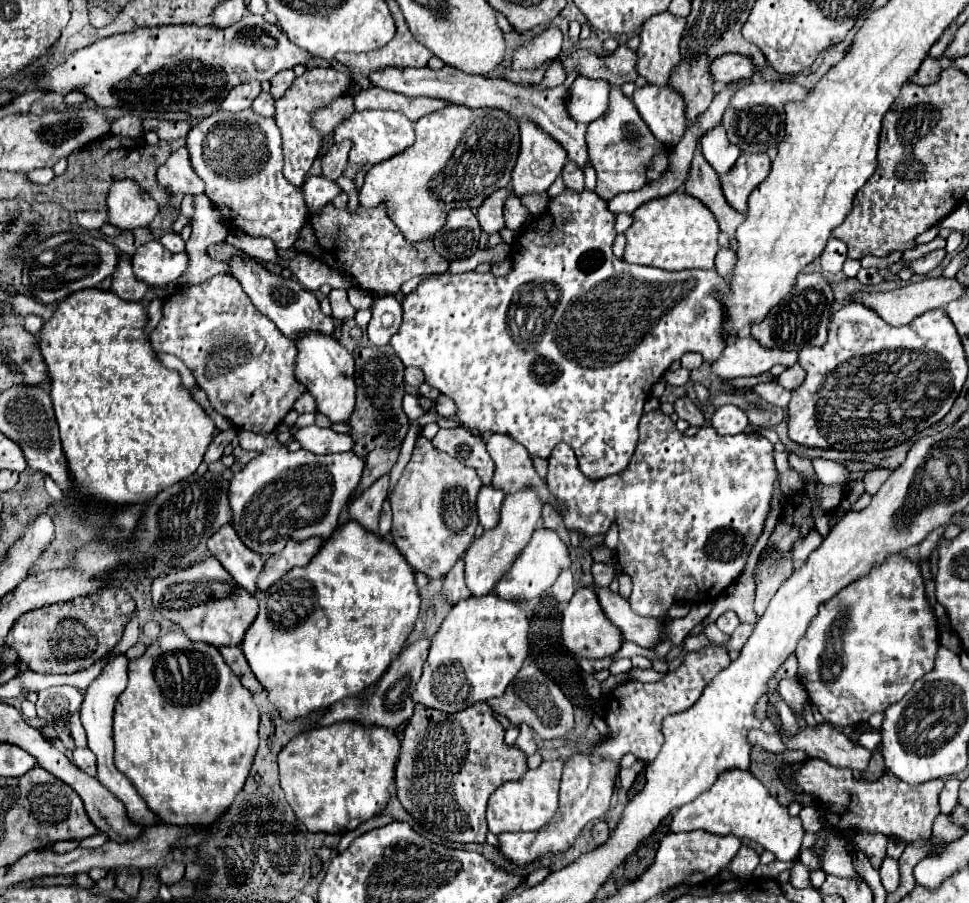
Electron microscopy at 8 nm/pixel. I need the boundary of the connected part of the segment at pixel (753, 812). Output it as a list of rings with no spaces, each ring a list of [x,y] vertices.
[[[726,770],[726,774],[718,774],[718,782],[714,782],[714,786],[710,790],[706,790],[704,794],[698,796],[698,800],[682,806],[670,820],[670,830],[680,832],[680,830],[706,830],[710,834],[718,834],[718,836],[728,836],[734,834],[740,840],[752,840],[762,844],[766,850],[774,852],[778,860],[794,860],[798,856],[800,844],[802,844],[802,836],[804,836],[804,828],[800,818],[790,818],[788,810],[784,806],[780,806],[770,792],[764,788],[764,784],[752,776],[748,770]]]

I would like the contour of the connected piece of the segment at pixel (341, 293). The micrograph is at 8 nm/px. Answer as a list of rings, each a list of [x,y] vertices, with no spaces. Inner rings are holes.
[[[330,290],[328,300],[330,300],[330,306],[332,306],[332,316],[334,316],[336,320],[354,318],[356,310],[350,306],[350,302],[348,302],[348,298],[346,298],[346,290]]]

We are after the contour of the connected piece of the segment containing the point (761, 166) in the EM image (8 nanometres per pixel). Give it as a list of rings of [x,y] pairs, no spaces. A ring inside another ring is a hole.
[[[740,154],[734,168],[720,176],[722,190],[730,206],[738,212],[748,210],[750,192],[770,174],[768,154]]]

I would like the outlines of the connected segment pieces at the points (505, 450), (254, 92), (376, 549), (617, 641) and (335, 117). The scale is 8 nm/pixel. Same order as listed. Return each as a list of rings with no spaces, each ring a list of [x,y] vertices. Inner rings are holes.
[[[490,434],[486,440],[486,448],[496,464],[492,486],[504,490],[506,494],[530,486],[538,490],[542,500],[550,502],[546,482],[536,474],[530,454],[524,446],[518,446],[518,442],[506,438],[506,434]]]
[[[242,82],[238,86],[234,86],[234,90],[230,90],[230,94],[226,96],[226,100],[222,102],[222,108],[228,112],[240,112],[252,106],[254,98],[260,94],[260,82]]]
[[[346,522],[346,524],[338,526],[330,538],[324,540],[322,550],[310,560],[308,566],[292,568],[286,576],[282,576],[278,582],[274,582],[274,586],[270,586],[268,590],[264,590],[260,594],[260,612],[258,612],[254,624],[244,634],[242,650],[246,654],[246,660],[252,668],[252,672],[256,674],[260,684],[268,690],[270,702],[276,706],[280,716],[284,720],[294,720],[294,718],[302,718],[302,716],[310,714],[312,710],[320,710],[338,700],[344,700],[348,696],[356,696],[356,694],[364,692],[370,684],[374,684],[386,672],[390,662],[400,654],[406,638],[410,636],[410,632],[416,624],[418,610],[420,610],[420,596],[418,596],[418,588],[414,584],[414,570],[404,560],[404,556],[398,552],[398,548],[392,542],[388,542],[386,538],[382,538],[380,534],[368,532],[364,526],[358,526],[358,522]]]
[[[592,586],[578,588],[574,592],[572,600],[568,602],[568,606],[564,610],[564,618],[562,618],[562,642],[564,642],[564,646],[574,654],[596,660],[596,658],[606,658],[606,656],[616,654],[622,646],[622,640],[624,640],[622,632],[606,618],[606,614],[602,614],[602,606],[598,602],[594,588]]]
[[[348,94],[334,98],[326,108],[320,108],[312,114],[312,126],[320,136],[328,136],[334,128],[354,112],[352,98]]]

